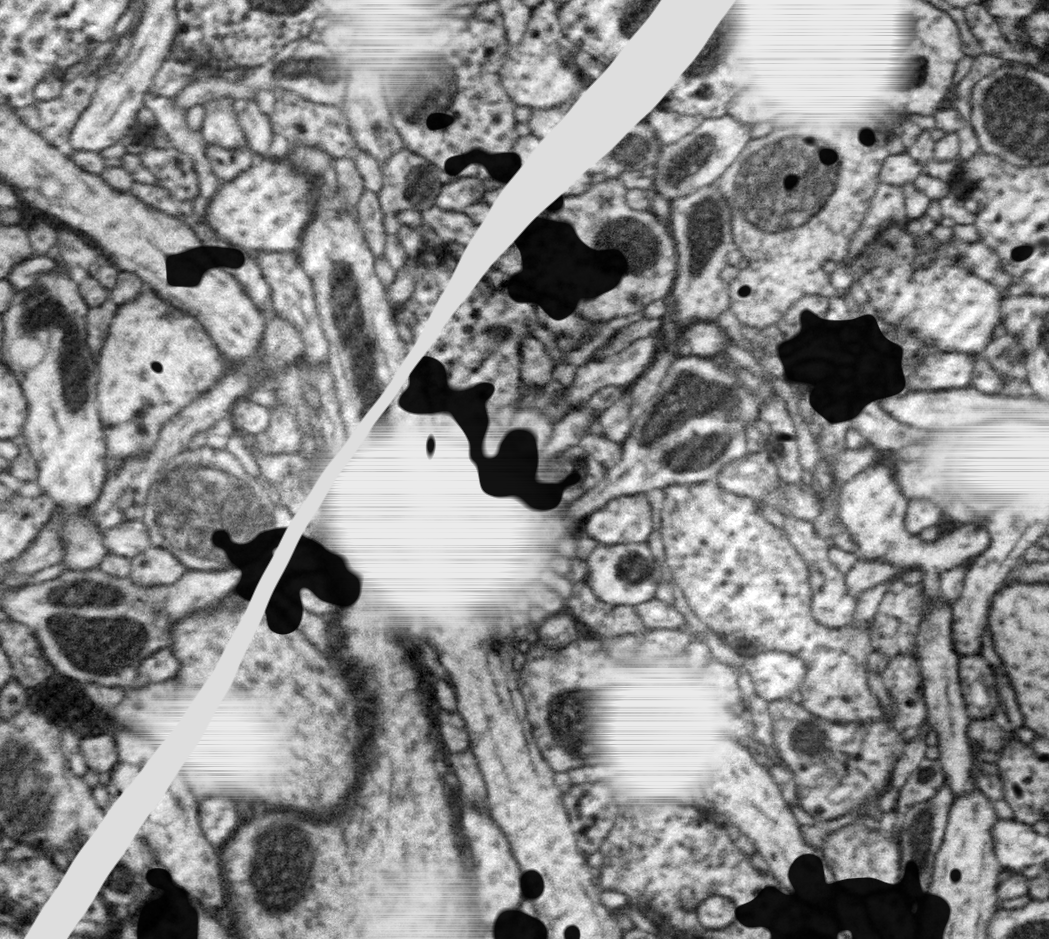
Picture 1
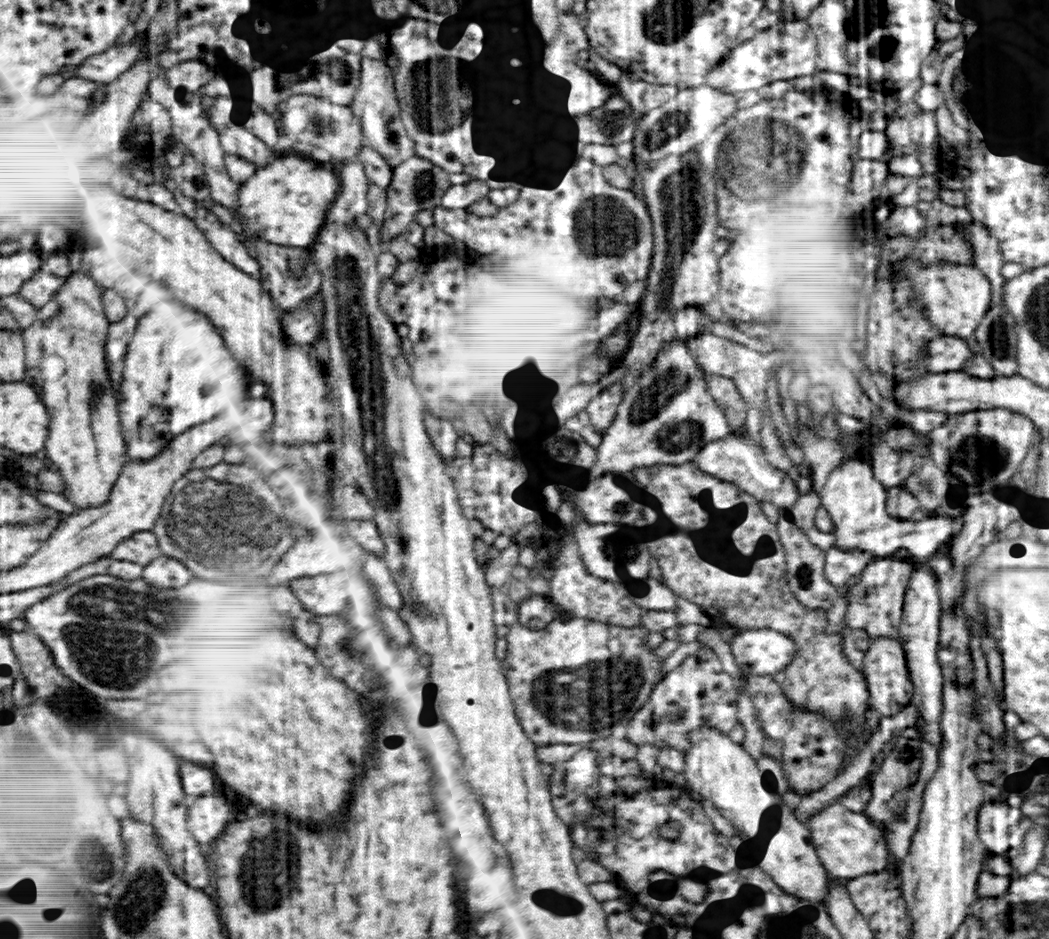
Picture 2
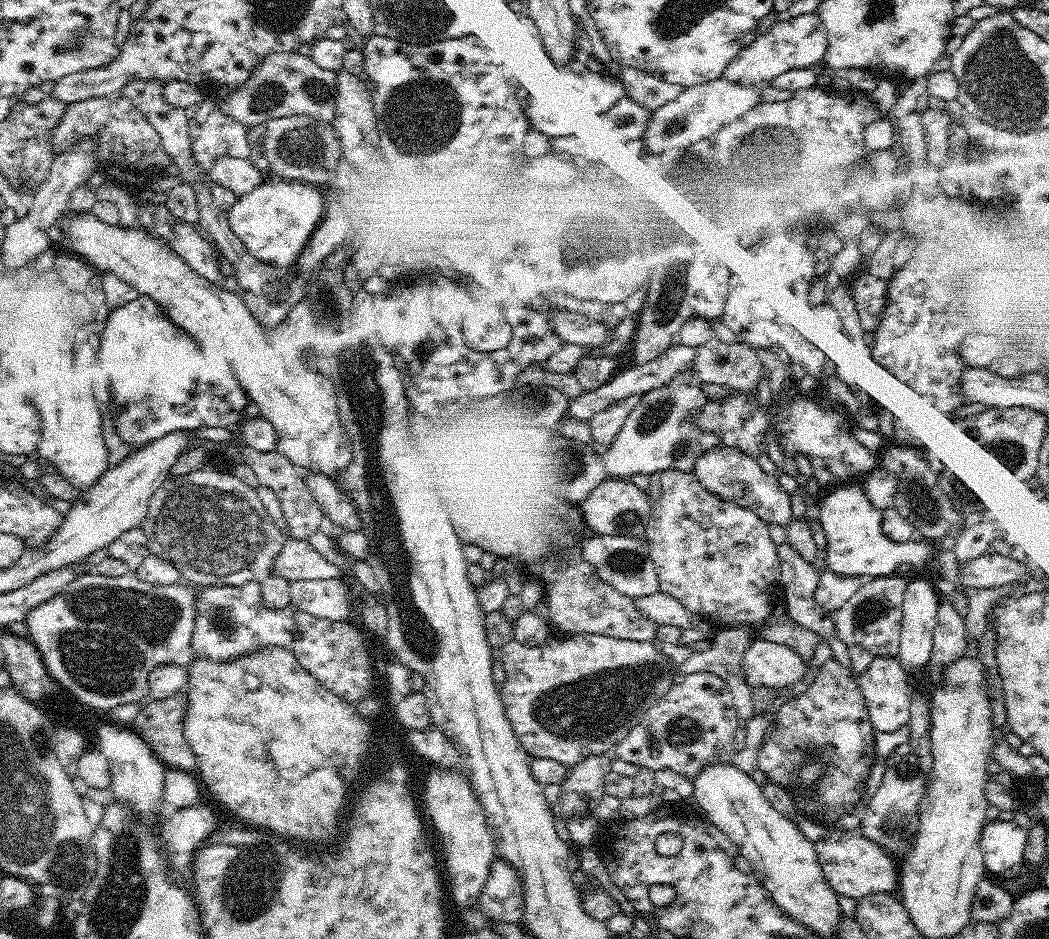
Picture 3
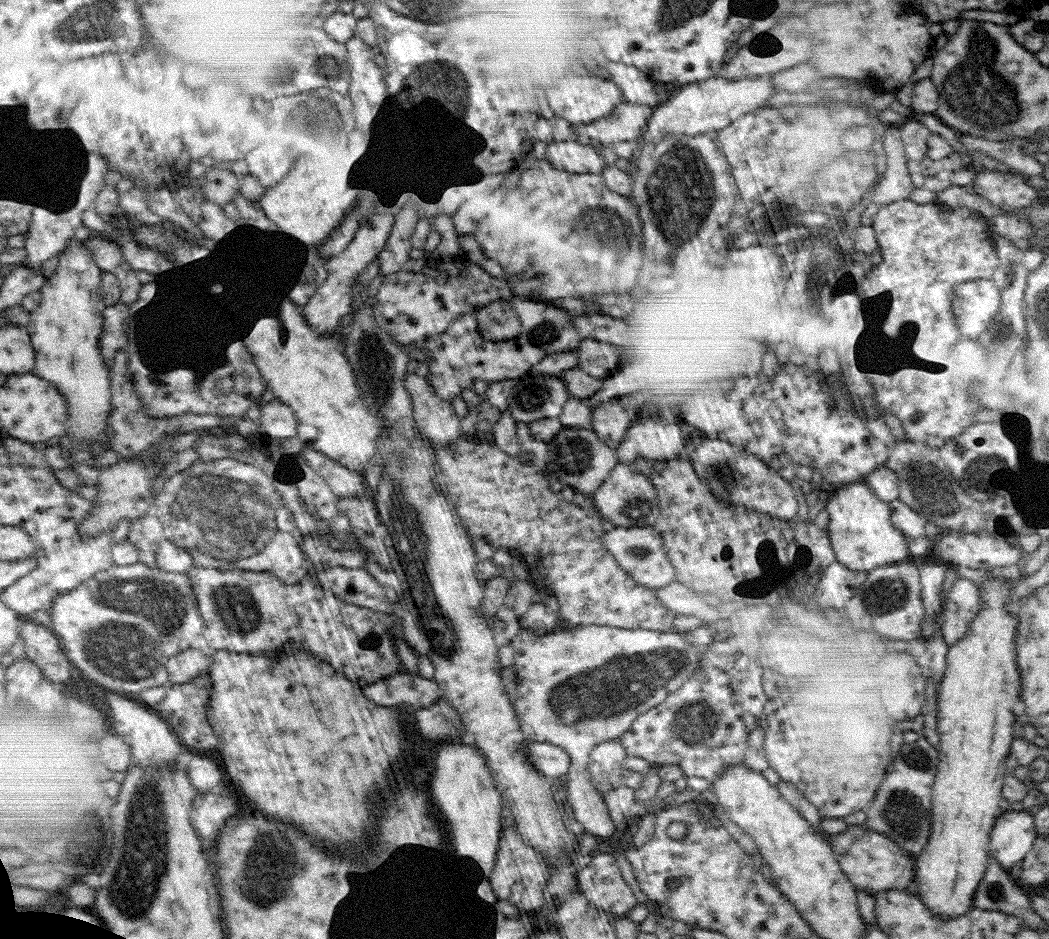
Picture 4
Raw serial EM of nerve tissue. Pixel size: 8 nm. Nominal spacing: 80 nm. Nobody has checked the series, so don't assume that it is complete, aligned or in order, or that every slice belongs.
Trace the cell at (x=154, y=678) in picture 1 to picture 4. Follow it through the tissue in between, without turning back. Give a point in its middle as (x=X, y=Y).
(x=182, y=668)

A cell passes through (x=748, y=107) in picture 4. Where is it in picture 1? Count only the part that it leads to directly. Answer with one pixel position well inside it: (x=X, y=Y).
(x=700, y=159)

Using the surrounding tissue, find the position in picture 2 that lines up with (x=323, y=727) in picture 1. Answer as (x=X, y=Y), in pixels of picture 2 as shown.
(x=316, y=727)

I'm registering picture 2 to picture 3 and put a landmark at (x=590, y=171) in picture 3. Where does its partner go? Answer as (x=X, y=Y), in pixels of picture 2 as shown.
(x=601, y=152)

